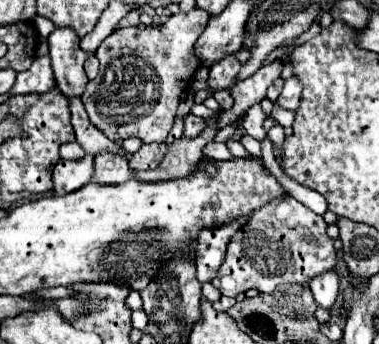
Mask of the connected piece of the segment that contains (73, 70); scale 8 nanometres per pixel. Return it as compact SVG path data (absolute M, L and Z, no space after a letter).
M55 29L49 35L49 55L55 71L55 85L67 97L81 97L87 85L83 61L95 53L85 52L79 47L79 37L73 29Z

